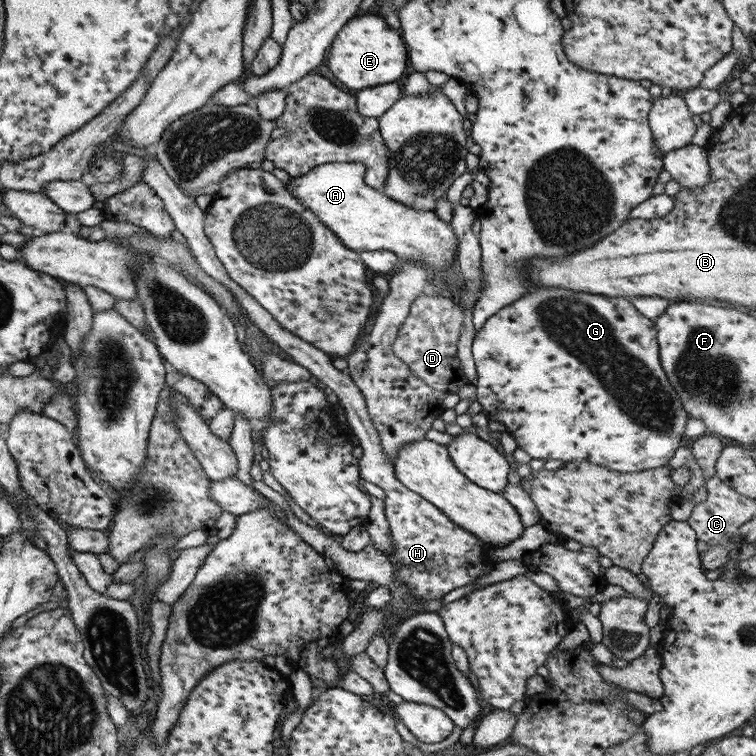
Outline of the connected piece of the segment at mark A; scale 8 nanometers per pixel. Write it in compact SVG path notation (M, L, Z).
M337 162L320 164L310 168L304 175L292 177L285 185L291 196L310 210L340 241L345 248L355 252L391 251L399 261L421 263L435 270L435 276L446 276L445 270L453 262L457 252L457 239L448 222L440 219L433 210L417 210L407 204L391 200L377 189L364 183L364 166L360 162Z

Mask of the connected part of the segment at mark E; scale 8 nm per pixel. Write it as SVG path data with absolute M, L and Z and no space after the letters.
M358 13L336 32L327 50L331 74L352 91L395 82L407 68L407 53L399 30L391 28L382 17Z

